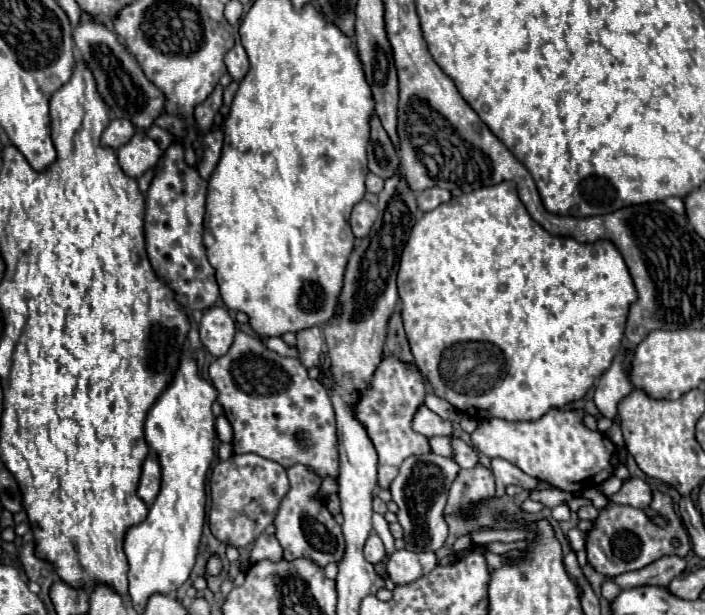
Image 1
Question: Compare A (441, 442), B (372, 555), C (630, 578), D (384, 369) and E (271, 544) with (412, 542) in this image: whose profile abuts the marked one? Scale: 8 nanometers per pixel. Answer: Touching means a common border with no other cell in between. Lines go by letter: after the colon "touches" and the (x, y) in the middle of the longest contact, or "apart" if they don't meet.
A: touches (441, 455)
B: apart
C: apart
D: touches (402, 462)
E: apart

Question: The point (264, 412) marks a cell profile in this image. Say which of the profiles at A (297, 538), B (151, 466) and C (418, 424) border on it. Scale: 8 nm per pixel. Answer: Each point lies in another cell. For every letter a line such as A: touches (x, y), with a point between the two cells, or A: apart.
A: touches (308, 467)
B: apart
C: apart

